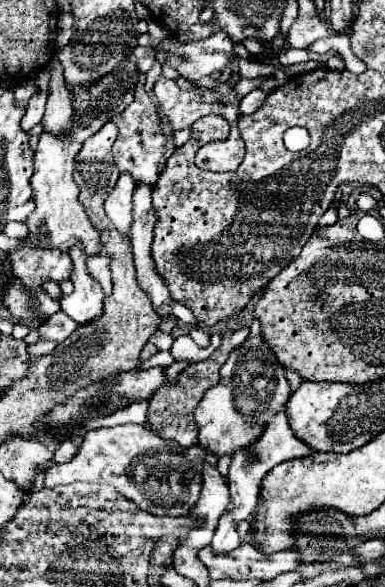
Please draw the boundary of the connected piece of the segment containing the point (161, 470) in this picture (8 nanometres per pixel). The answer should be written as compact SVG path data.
M123 424L89 430L79 454L71 462L55 464L45 472L45 486L69 484L73 480L111 484L147 512L157 516L187 516L195 504L189 502L189 486L193 486L195 474L205 462L215 466L217 458L199 448L199 444L181 448L175 440L165 440L153 434L147 426Z

